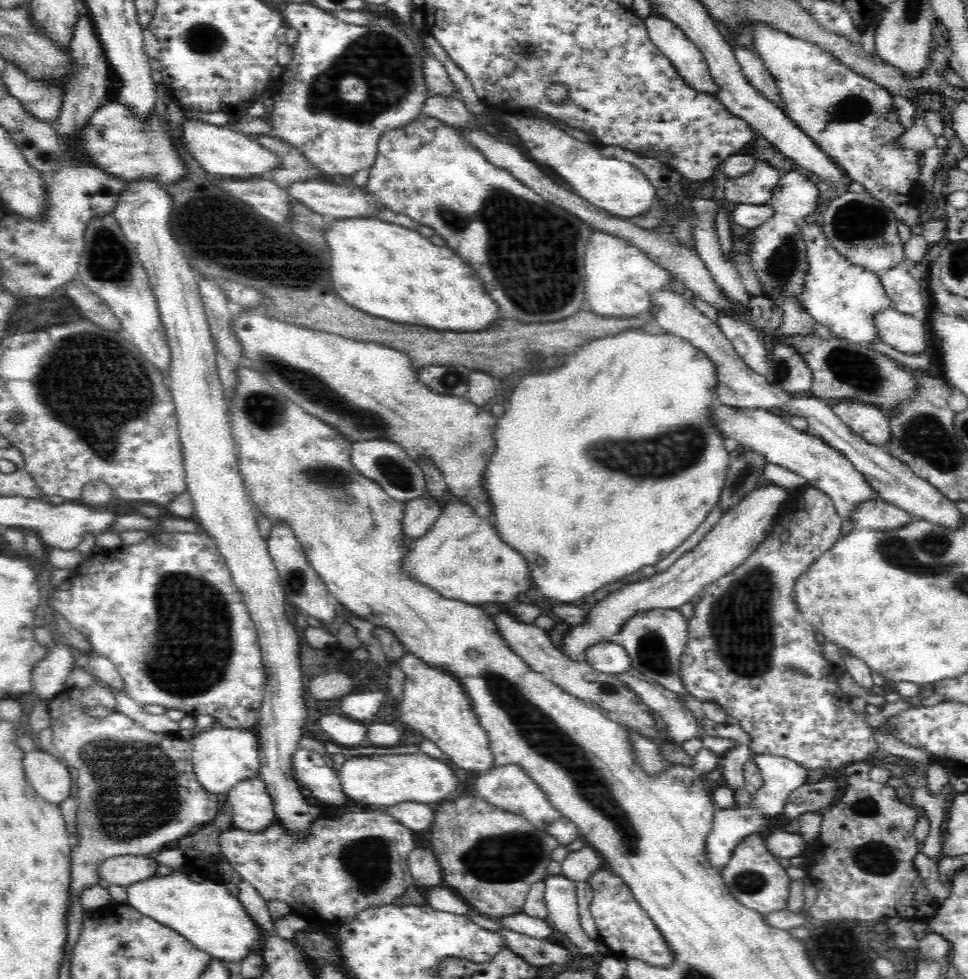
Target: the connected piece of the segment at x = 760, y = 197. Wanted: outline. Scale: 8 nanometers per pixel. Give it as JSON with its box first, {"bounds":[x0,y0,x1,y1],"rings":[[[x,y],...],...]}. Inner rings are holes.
{"bounds":[725,158,781,205],"rings":[[[756,158],[756,168],[738,178],[730,178],[725,183],[725,198],[738,205],[766,204],[772,198],[772,190],[776,188],[781,173],[762,160]]]}

